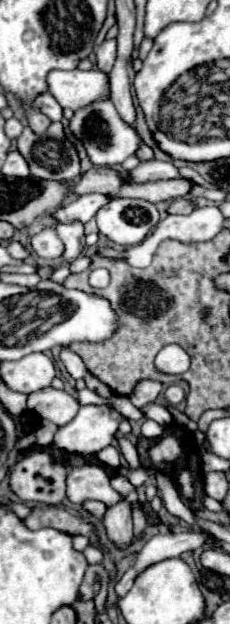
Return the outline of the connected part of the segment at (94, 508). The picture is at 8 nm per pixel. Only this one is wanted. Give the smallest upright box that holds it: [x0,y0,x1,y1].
[83,500,107,520]

